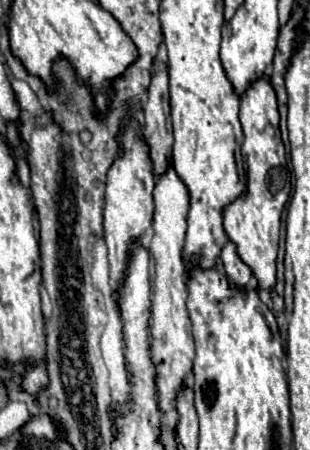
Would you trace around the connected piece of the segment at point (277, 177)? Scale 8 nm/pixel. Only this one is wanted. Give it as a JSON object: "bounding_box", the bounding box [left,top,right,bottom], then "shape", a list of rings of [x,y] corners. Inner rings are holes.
{"bounding_box":[224,78,292,292],"shape":[[[262,78],[254,82],[240,98],[240,124],[244,130],[242,156],[246,160],[246,192],[232,206],[224,210],[224,230],[228,240],[236,246],[242,262],[258,280],[258,292],[272,292],[276,286],[276,256],[280,240],[280,216],[288,202],[292,178],[286,164],[286,150],[278,128],[280,116],[276,108],[276,94]]]}

